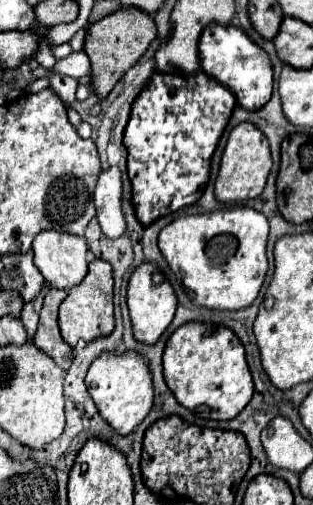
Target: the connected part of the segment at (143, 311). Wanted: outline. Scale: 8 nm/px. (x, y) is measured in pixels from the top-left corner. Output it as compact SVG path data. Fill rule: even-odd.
M143 263L131 275L129 289L127 289L127 305L129 305L129 317L131 317L135 339L143 345L155 345L163 335L163 331L173 321L173 315L177 309L177 297L173 293L171 283L165 281L165 277L159 273L157 265Z

